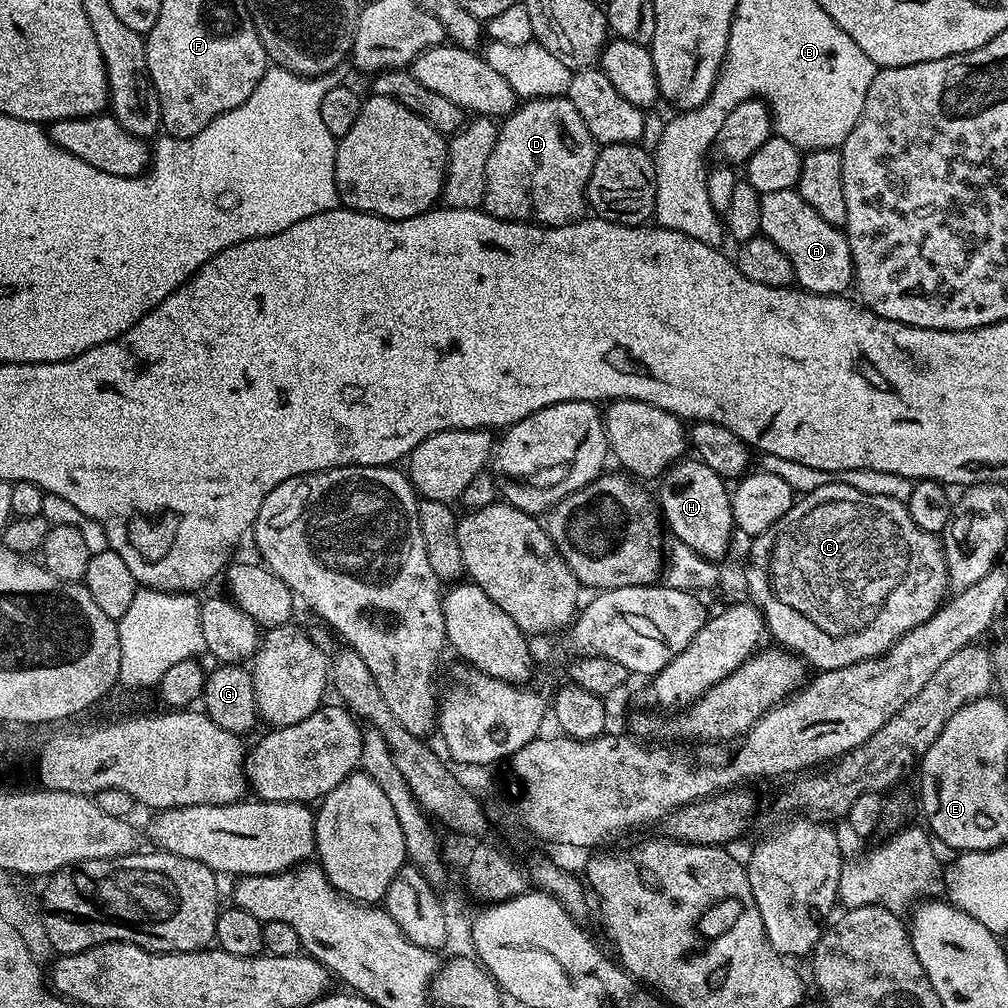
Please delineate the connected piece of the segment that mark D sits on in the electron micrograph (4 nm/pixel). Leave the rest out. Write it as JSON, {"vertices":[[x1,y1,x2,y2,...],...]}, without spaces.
{"vertices":[[567,95,523,101,499,125,490,162,486,162,483,211,500,220,519,220,545,228,557,228,581,219,586,212,588,179,594,170,597,151,596,139,586,130,582,114,574,110]]}

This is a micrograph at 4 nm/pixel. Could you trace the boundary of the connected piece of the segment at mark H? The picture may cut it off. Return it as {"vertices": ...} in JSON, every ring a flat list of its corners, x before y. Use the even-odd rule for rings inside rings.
{"vertices":[[681,458,659,477,660,498,658,508,662,513,667,531,675,539,685,543,692,551,713,562,728,552,728,543,732,540,732,498,725,477,714,474,698,458]]}

